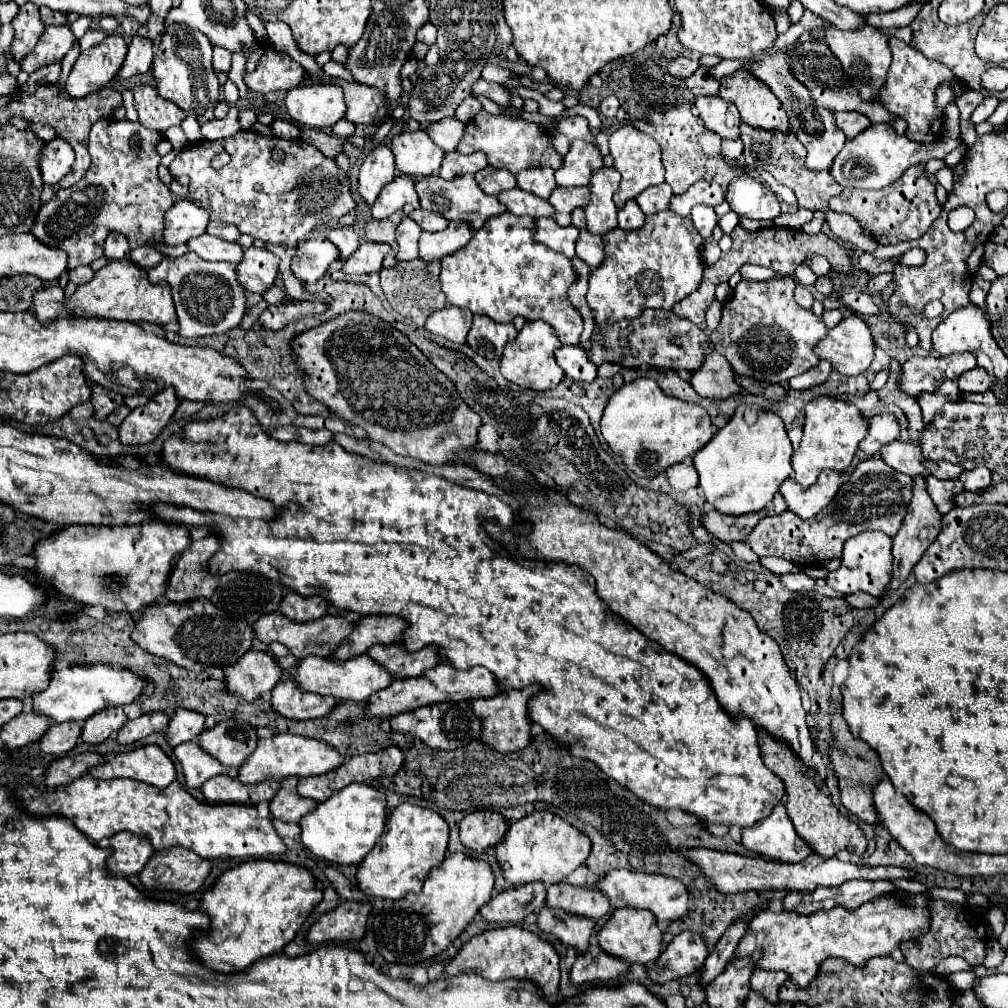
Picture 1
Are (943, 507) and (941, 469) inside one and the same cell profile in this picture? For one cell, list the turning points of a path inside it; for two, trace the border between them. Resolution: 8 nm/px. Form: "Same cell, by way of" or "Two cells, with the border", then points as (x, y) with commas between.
Two cells, with the border (929, 474), (932, 474), (934, 475), (934, 477), (937, 477), (941, 480), (958, 478)

